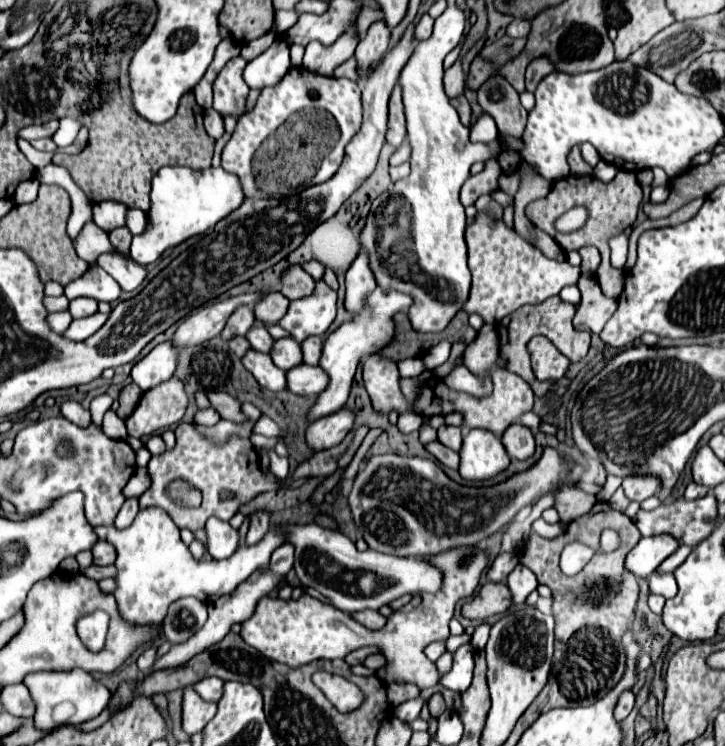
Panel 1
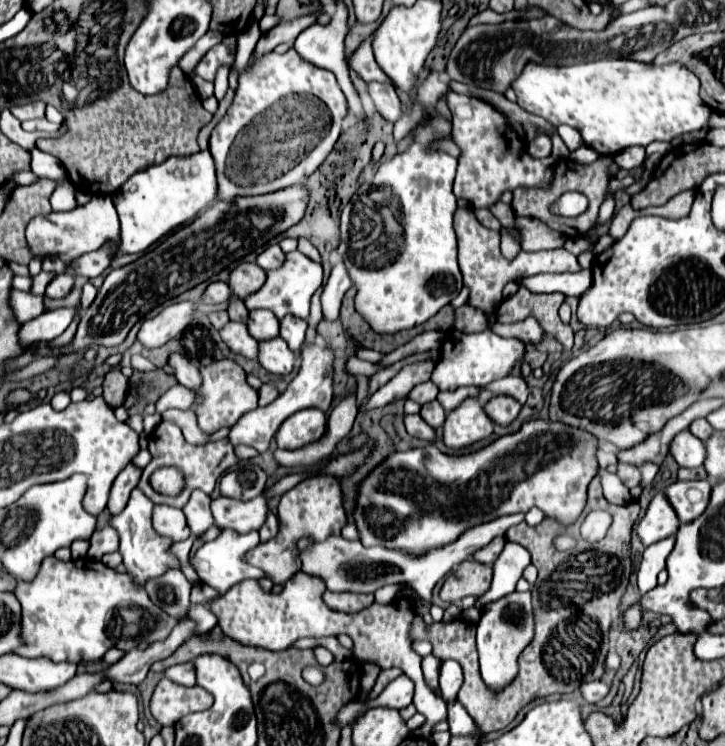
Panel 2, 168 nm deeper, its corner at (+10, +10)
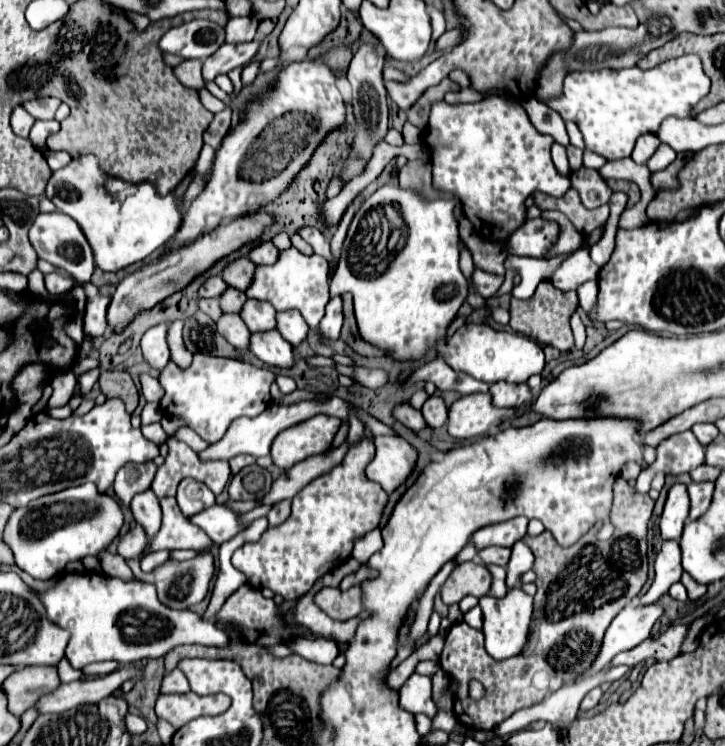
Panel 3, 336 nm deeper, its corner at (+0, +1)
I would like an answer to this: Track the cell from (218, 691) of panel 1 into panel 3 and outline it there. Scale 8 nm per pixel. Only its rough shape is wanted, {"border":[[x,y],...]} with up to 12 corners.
{"border":[[178,668],[166,674],[162,694],[190,692],[190,682]]}

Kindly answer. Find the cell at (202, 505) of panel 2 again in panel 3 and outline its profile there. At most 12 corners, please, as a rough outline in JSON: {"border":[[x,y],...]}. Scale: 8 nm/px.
{"border":[[192,478],[176,500],[188,518],[216,504],[212,490]]}

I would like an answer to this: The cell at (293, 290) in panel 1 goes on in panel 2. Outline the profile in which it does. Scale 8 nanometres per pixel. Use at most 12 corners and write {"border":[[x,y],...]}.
{"border":[[278,245],[256,257],[264,271],[280,267],[284,251]]}

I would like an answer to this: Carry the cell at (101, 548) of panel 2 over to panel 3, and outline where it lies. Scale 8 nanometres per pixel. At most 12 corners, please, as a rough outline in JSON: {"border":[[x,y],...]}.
{"border":[[136,526],[120,538],[116,550],[124,560],[138,558],[148,540]]}

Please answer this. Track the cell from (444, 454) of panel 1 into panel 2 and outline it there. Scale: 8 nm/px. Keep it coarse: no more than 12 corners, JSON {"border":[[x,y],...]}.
{"border":[[404,415],[412,437],[434,441],[434,429],[420,415]]}

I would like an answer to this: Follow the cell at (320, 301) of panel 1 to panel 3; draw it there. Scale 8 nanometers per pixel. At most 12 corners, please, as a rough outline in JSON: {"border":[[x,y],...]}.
{"border":[[296,248],[256,266],[248,298],[278,312],[300,310],[318,328],[328,262]]}

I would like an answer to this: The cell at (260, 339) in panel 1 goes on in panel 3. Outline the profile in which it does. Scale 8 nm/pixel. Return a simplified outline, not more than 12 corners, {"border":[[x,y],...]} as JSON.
{"border":[[228,288],[220,298],[222,310],[240,314],[244,292]]}

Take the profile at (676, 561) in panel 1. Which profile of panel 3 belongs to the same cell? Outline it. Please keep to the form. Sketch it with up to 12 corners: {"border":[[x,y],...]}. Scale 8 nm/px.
{"border":[[662,544],[650,590],[640,598],[652,604],[682,576],[680,544]]}

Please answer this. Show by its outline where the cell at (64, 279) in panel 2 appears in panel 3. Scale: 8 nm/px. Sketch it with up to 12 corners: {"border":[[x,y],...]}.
{"border":[[46,274],[46,290],[52,296],[66,294],[74,282],[62,274]]}

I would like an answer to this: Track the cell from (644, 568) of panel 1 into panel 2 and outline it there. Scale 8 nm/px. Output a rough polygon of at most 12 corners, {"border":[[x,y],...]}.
{"border":[[666,495],[650,501],[638,535],[648,547],[678,531],[678,515]]}

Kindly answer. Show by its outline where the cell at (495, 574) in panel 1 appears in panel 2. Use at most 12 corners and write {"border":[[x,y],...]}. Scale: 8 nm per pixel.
{"border":[[496,537],[474,553],[474,559],[492,565],[502,553],[504,537]]}

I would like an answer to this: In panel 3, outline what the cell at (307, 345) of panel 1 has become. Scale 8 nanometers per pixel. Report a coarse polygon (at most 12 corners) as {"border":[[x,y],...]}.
{"border":[[296,310],[276,314],[278,332],[294,348],[308,338],[308,324]]}

